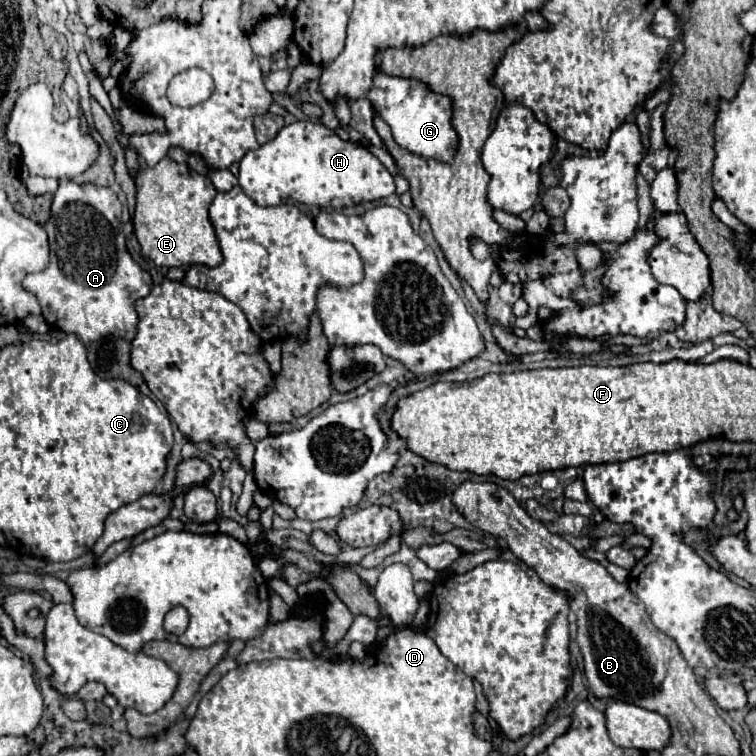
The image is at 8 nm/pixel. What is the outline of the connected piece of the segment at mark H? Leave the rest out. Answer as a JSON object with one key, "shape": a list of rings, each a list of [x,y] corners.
{"shape":[[[295,121],[285,125],[275,139],[267,141],[255,151],[249,151],[241,159],[239,167],[239,185],[241,189],[257,203],[257,205],[281,205],[289,197],[305,203],[305,205],[319,205],[319,207],[353,207],[367,201],[377,201],[395,193],[393,175],[383,167],[383,163],[365,147],[359,147],[351,141],[339,139],[329,127],[323,123],[311,121]]]}

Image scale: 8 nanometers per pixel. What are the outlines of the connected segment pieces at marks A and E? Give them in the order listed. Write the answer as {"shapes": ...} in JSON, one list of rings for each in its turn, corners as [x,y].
{"shapes":[[[[61,181],[45,231],[49,233],[51,263],[45,271],[23,279],[25,291],[37,297],[45,321],[77,335],[83,345],[105,335],[133,341],[139,323],[135,301],[149,295],[153,281],[127,253],[117,195],[109,187]]],[[[137,157],[139,171],[133,175],[137,187],[137,205],[133,227],[141,253],[159,267],[215,267],[223,261],[223,253],[209,219],[209,205],[217,191],[207,175],[193,171],[187,163],[175,163],[165,157],[155,167],[149,167],[143,157]]]]}

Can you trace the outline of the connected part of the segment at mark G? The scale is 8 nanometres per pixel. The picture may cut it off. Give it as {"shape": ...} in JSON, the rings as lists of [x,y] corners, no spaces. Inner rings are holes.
{"shape":[[[381,71],[375,73],[373,89],[367,93],[367,97],[373,103],[373,109],[379,111],[381,117],[387,121],[393,131],[393,139],[403,149],[421,157],[433,157],[437,161],[453,159],[453,153],[457,149],[457,133],[451,127],[453,113],[449,109],[449,97],[425,89],[421,81],[389,77]]]}

